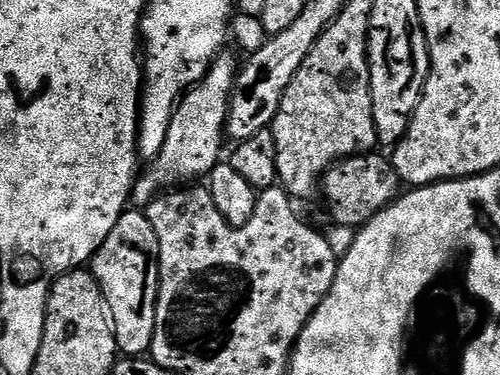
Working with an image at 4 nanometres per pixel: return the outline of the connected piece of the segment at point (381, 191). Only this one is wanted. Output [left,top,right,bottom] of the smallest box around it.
[323,154,404,228]

